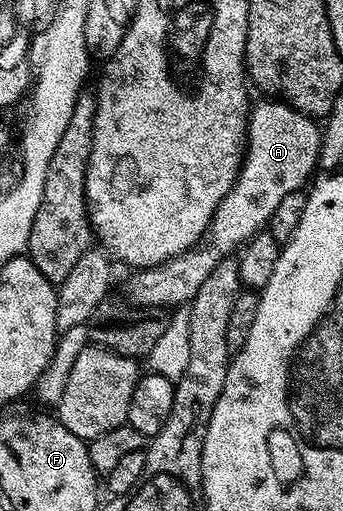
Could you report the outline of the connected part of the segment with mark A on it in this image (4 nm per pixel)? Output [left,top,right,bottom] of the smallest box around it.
[130,98,323,306]

